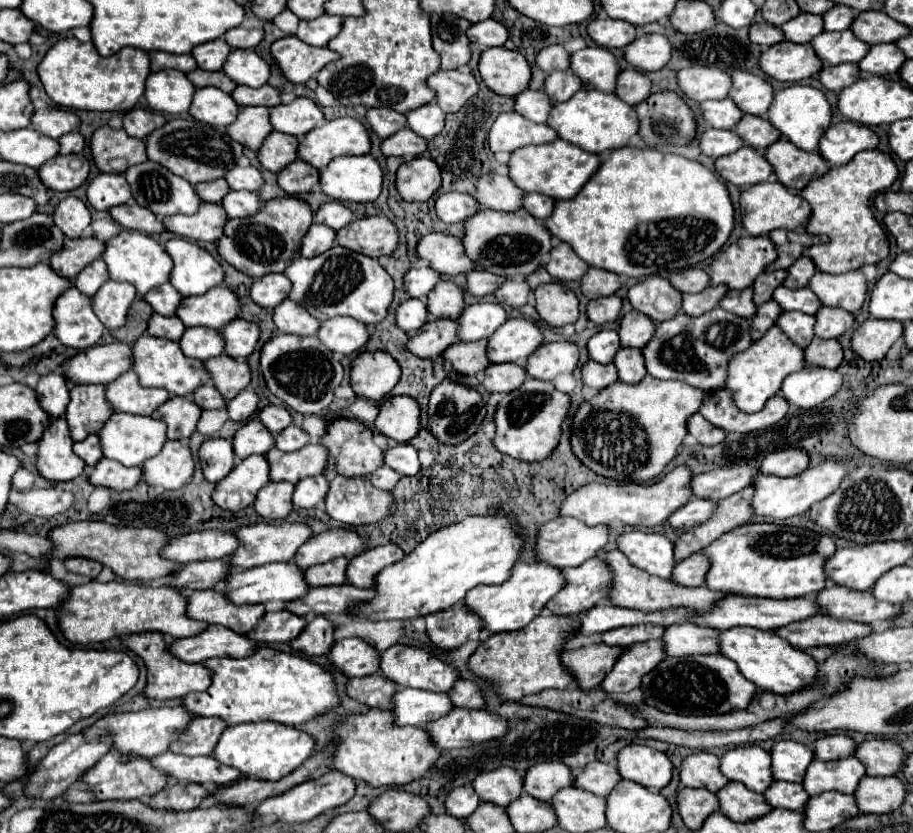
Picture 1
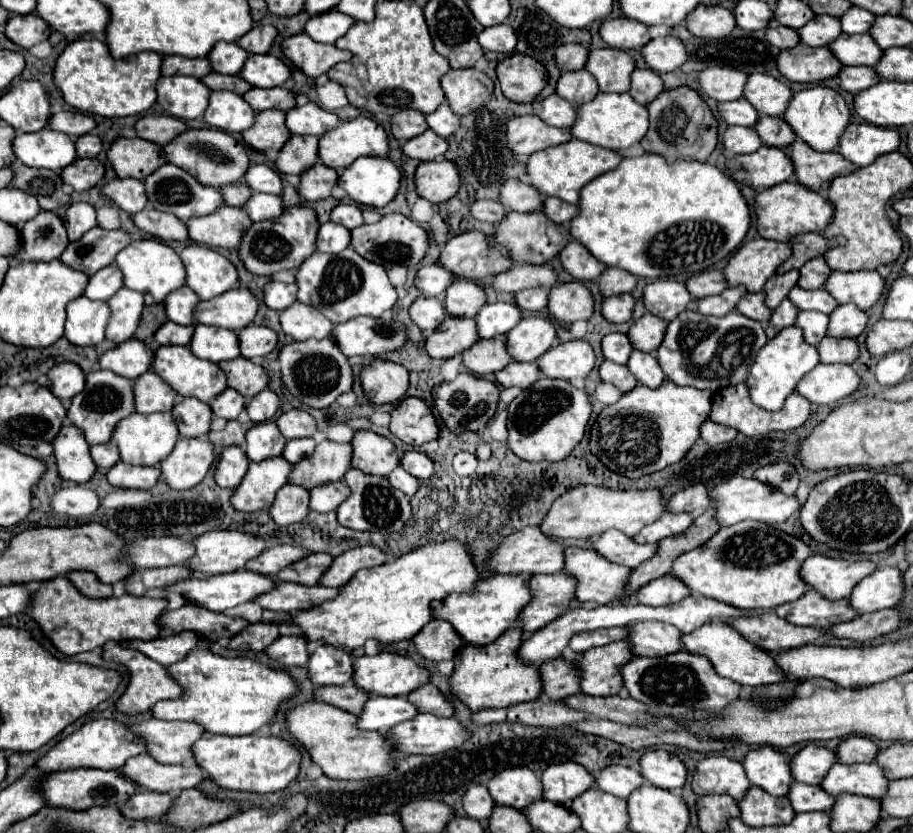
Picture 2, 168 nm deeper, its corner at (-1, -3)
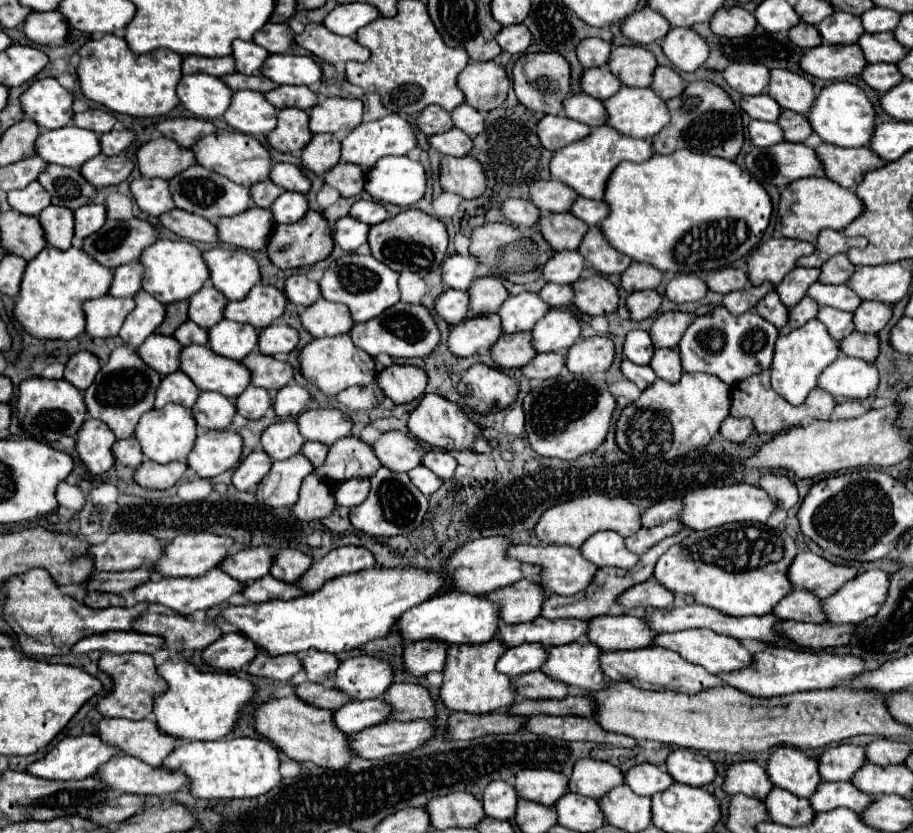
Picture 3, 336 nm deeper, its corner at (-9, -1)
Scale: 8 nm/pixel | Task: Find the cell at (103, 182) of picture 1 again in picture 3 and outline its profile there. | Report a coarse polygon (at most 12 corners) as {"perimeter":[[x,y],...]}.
{"perimeter":[[141,177],[131,193],[143,213],[159,217],[175,203],[169,181]]}

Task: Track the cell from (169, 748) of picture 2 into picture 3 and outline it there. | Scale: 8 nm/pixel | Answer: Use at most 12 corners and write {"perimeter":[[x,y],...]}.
{"perimeter":[[101,719],[97,735],[153,767],[175,737],[147,719]]}

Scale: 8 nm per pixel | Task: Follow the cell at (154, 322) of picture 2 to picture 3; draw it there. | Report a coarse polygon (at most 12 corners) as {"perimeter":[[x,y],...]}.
{"perimeter":[[187,301],[167,305],[167,317],[157,331],[173,335],[189,319]]}

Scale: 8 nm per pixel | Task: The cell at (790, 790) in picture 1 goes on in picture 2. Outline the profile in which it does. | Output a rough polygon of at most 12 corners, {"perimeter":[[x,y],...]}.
{"perimeter":[[791,783],[787,799],[795,813],[827,811],[833,797],[817,785]]}

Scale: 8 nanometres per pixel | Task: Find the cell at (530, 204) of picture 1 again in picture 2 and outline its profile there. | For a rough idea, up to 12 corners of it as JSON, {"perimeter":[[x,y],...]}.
{"perimeter":[[543,197],[543,213],[559,225],[577,215],[577,205]]}

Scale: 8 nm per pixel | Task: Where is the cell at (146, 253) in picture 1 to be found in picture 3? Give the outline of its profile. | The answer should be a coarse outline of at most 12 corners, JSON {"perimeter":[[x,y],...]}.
{"perimeter":[[159,239],[139,261],[143,289],[163,305],[209,281],[189,241]]}

